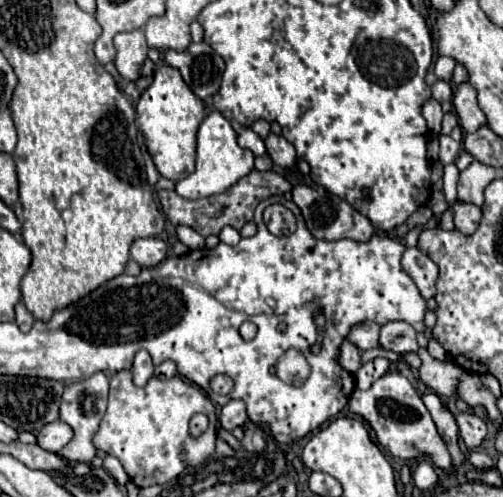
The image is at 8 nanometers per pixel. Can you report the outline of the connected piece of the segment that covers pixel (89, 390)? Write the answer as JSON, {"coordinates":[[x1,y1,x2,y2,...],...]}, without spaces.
{"coordinates":[[101,371,87,377,87,379,65,385,63,403,59,407,59,419,65,421,67,425,71,425,73,431,75,431,75,437,71,439,71,443,67,443,67,447,63,447,63,451,59,451,59,457,63,457,65,461,91,463,91,459,95,457,95,447,93,447,91,439,93,439,95,431,99,429,99,423,101,423,101,419,105,415,107,391,109,391,109,381,107,381,107,375,101,373]]}

